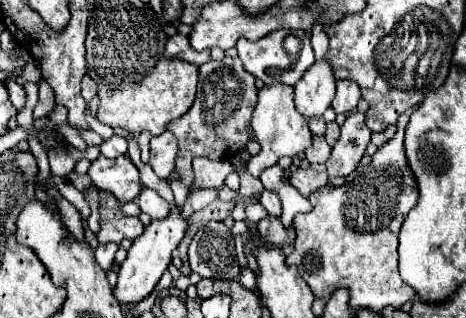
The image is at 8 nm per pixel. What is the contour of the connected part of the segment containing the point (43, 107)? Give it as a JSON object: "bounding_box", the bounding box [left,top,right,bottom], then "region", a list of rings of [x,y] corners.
{"bounding_box":[34,80,56,118],"region":[[[42,80],[38,84],[40,92],[38,92],[38,104],[34,108],[34,118],[44,118],[44,116],[50,116],[56,108],[56,100],[52,96],[52,88]]]}

